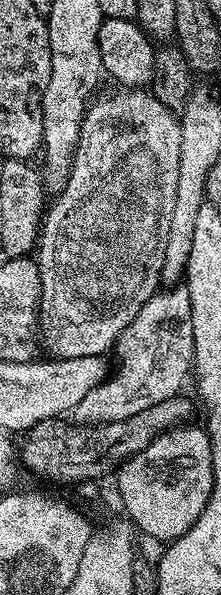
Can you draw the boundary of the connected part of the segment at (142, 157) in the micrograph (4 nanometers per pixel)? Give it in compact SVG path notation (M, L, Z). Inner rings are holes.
M113 87L110 93L98 92L85 110L85 118L79 131L77 149L73 152L73 166L69 172L67 183L61 192L52 198L45 210L45 219L41 222L41 236L35 250L35 260L39 267L39 283L41 284L41 304L39 306L39 325L43 332L39 341L50 358L79 359L83 355L100 357L108 354L117 342L117 336L135 319L147 303L147 299L158 292L162 284L161 267L163 251L167 247L167 235L171 227L171 210L175 208L175 187L179 187L179 143L181 142L181 122L174 110L168 109L152 92L140 89Z

